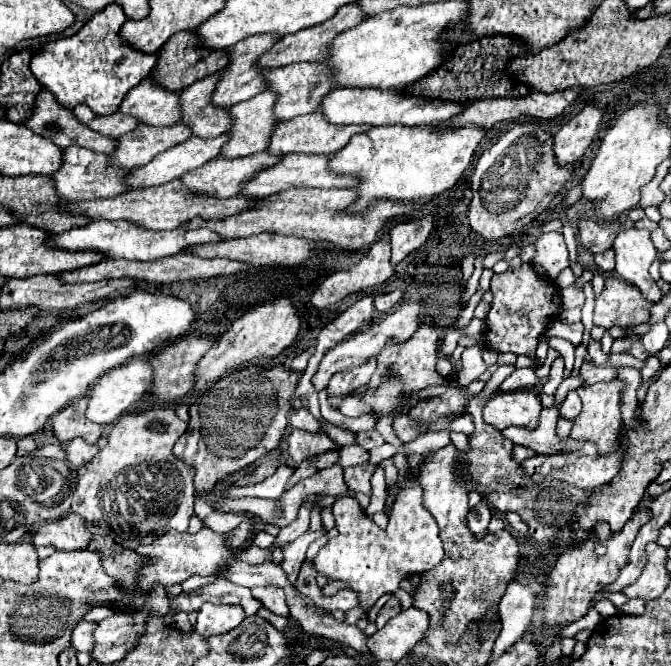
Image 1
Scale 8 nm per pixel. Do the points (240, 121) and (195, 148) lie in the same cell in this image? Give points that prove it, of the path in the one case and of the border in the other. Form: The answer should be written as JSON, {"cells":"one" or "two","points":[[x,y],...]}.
{"cells":"two","points":[[219,156],[219,153],[222,152],[224,144],[226,144],[228,138],[230,137],[230,134],[228,134],[227,132]]}

